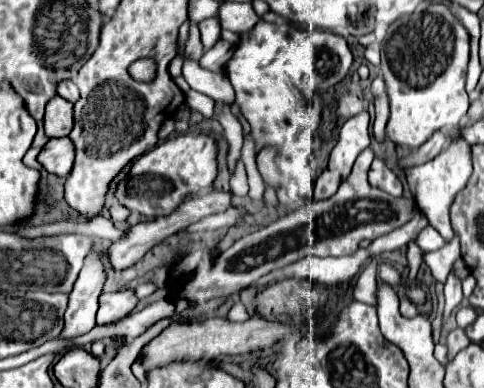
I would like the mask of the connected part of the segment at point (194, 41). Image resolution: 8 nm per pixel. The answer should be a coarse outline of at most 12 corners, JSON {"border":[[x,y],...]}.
{"border":[[190,25],[186,55],[200,59],[204,49],[198,25]]}

